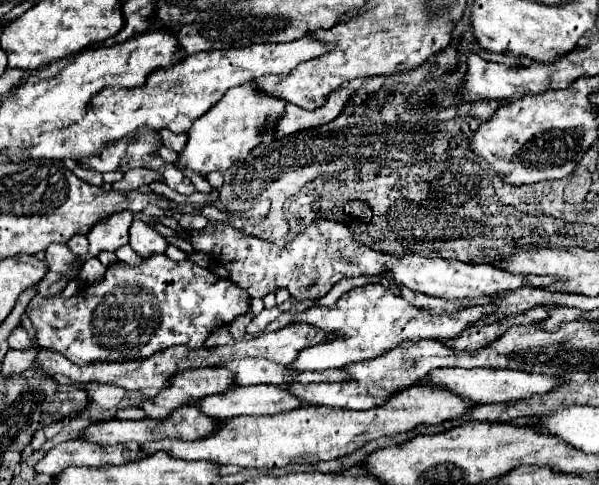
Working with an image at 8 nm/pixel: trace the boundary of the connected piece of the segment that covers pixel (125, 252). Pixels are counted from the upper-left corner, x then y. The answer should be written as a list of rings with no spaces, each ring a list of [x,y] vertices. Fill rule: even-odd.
[[[129,245],[119,247],[119,249],[115,251],[115,255],[117,255],[119,261],[123,261],[123,263],[127,263],[127,265],[139,265],[139,263],[143,261],[143,259],[141,259]]]

